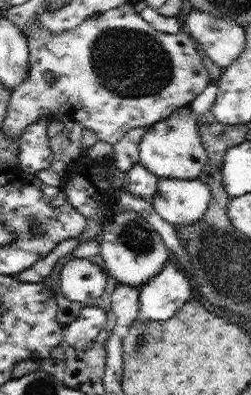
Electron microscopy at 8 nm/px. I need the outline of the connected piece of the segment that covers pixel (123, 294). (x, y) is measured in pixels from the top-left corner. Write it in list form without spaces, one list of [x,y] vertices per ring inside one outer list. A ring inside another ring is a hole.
[[[117,283],[111,296],[116,329],[127,330],[139,314],[138,287]]]

